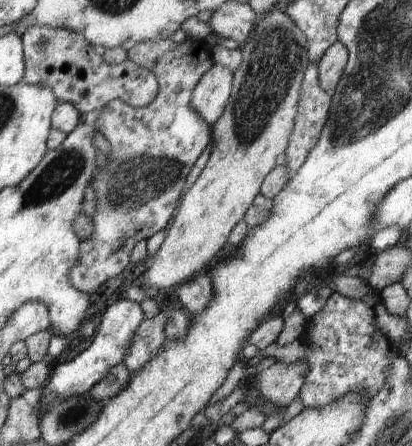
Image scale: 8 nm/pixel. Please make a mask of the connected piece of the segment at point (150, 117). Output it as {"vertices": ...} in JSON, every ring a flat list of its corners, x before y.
{"vertices":[[187,37,182,43,169,39,139,42,135,47,128,49,128,59,156,75,159,91,157,97,142,108,130,106,121,100,111,100,100,109,99,118,94,123,96,131,100,131,111,143,111,154,107,158,107,166,97,169,92,178,91,185,96,189,98,199,98,208,92,217,94,232,90,238,80,243,78,260,69,274,73,287,86,294,100,291,108,279,119,275,127,267,131,250,138,241,149,239,157,231,167,229,179,205,187,175,211,141,211,127,191,105,194,87,214,64,212,47,205,39,195,40,193,37]]}

